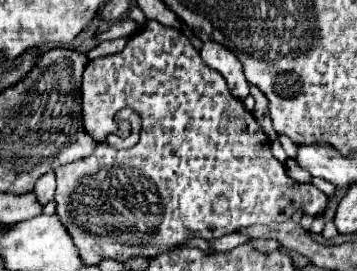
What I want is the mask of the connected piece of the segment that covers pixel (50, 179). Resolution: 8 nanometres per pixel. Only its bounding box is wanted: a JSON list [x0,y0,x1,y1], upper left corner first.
[34,173,56,205]

